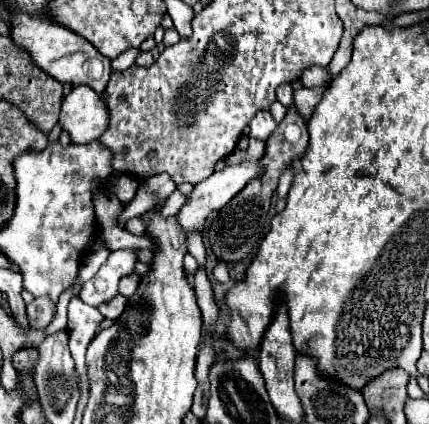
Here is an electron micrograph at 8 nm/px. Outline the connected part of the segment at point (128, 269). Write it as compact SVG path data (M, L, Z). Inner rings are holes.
M132 249L124 251L110 251L108 261L100 267L100 271L82 285L80 299L92 307L98 307L100 303L110 301L114 295L118 295L118 281L134 271L136 265L136 253Z

